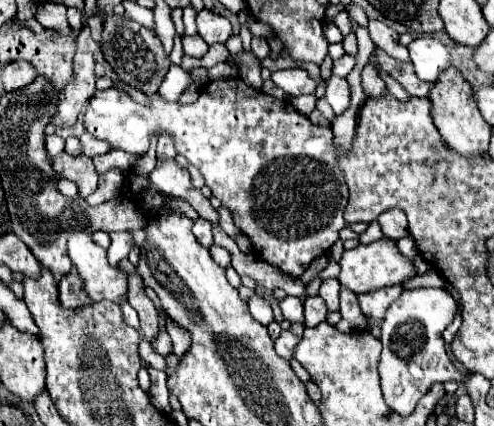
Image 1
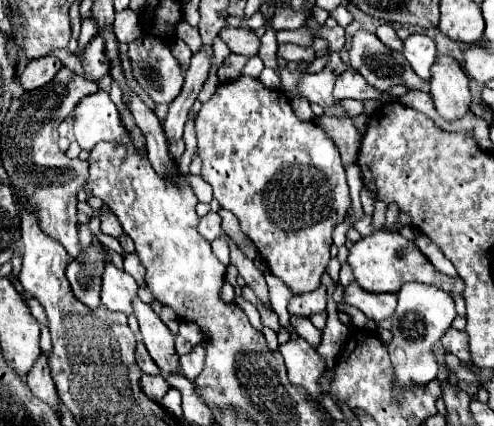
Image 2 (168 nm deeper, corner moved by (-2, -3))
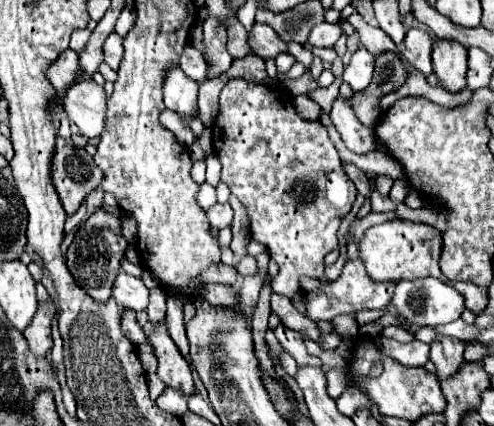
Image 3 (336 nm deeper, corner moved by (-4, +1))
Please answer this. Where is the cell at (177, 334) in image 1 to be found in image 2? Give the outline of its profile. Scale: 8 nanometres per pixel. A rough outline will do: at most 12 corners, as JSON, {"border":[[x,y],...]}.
{"border":[[185,322],[179,326],[179,334],[193,346],[203,340],[195,322]]}

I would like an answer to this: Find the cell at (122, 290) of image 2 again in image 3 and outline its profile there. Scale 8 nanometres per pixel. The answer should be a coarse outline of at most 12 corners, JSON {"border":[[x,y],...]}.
{"border":[[123,270],[113,284],[113,300],[125,310],[145,310],[149,288]]}

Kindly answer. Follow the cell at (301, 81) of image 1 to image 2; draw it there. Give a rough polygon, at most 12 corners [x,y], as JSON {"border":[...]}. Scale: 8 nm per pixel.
{"border":[[331,70],[305,74],[301,94],[317,102],[325,116],[349,118],[333,96],[335,76]]}

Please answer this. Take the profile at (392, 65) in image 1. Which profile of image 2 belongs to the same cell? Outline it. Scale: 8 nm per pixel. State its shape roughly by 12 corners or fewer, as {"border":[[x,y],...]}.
{"border":[[365,30],[351,40],[351,66],[371,86],[425,86],[401,52]]}

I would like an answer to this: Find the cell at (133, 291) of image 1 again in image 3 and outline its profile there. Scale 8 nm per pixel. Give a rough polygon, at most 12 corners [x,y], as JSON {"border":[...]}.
{"border":[[151,324],[147,340],[159,360],[157,376],[183,394],[193,392],[189,362],[167,334]]}

